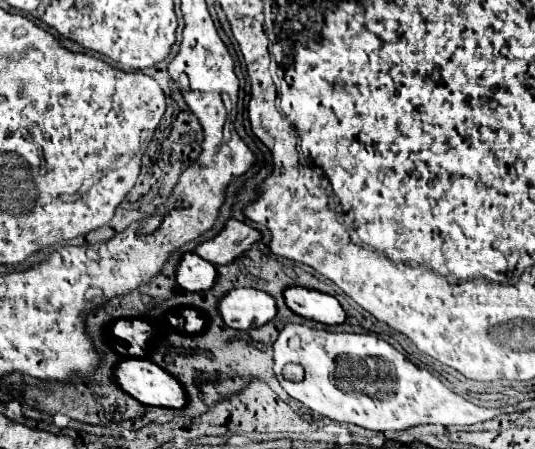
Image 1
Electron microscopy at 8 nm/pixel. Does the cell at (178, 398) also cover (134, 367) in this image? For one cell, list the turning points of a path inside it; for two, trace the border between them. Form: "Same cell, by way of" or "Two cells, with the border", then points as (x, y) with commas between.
Same cell, by way of (150, 391)

